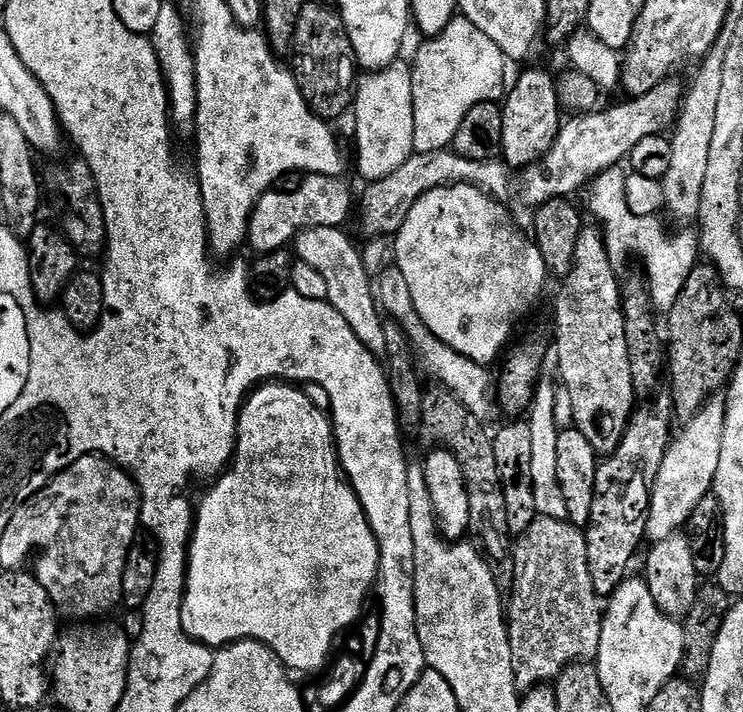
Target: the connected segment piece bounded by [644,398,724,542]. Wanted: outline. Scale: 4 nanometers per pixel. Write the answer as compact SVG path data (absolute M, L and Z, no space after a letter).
M710 398L683 428L681 434L679 431L669 443L658 470L658 478L651 489L652 501L648 507L648 521L644 531L652 542L677 535L692 517L694 506L698 506L698 502L702 502L702 498L712 492L712 483L718 474L718 454L722 452L724 400Z

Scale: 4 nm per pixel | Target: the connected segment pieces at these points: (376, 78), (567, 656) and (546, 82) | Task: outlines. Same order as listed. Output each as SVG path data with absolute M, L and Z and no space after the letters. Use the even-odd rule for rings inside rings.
M404 58L378 72L359 77L354 88L356 112L356 168L364 182L394 174L414 153L414 94L412 66ZM364 76L364 77L363 77Z
M537 518L525 532L519 533L512 550L512 565L514 579L510 591L513 596L512 601L509 599L506 604L506 619L517 689L529 690L555 681L569 664L595 661L604 617L601 597L596 596L590 580L583 531L567 520ZM543 584L557 584L560 589L557 592L532 592L532 588L540 588Z
M532 68L516 80L516 85L509 87L502 109L502 160L509 167L519 170L543 159L554 146L556 136L562 125L562 109L556 93L556 81L553 73Z

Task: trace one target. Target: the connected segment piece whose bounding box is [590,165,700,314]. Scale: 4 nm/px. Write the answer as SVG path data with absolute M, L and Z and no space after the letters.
M612 165L593 179L590 189L590 210L594 214L604 235L604 244L610 254L612 265L617 268L629 258L630 253L640 256L644 262L644 278L655 311L667 314L673 308L682 292L686 280L693 272L700 254L699 239L695 233L684 232L670 236L660 218L655 216L640 217L630 210L625 194L627 171L621 165Z

